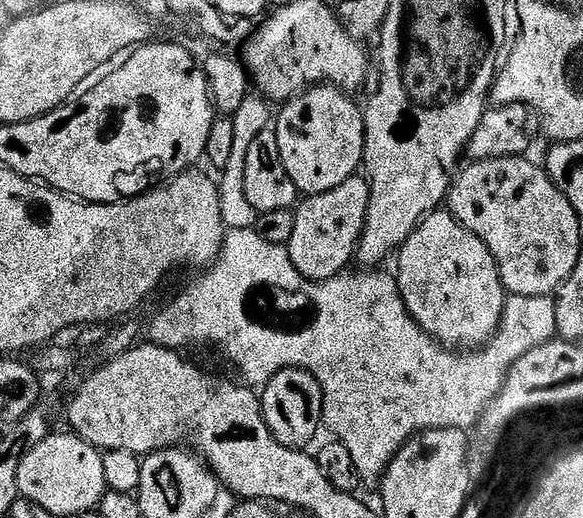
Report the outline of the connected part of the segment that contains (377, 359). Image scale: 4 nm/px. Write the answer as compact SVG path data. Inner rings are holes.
M253 228L229 230L226 233L226 241L222 244L222 253L219 254L218 259L199 275L203 276L191 288L184 289L151 322L150 336L148 336L149 343L159 344L161 348L173 348L175 350L186 350L189 344L207 344L208 347L215 348L220 355L227 356L238 367L239 374L243 376L239 377L250 386L264 386L275 374L285 368L303 368L308 374L312 374L312 378L316 378L316 382L320 382L320 390L322 391L322 422L325 431L330 431L330 436L335 441L343 443L351 451L353 465L358 471L362 482L368 482L368 480L378 482L381 481L382 475L386 473L386 467L390 465L394 455L405 446L411 437L417 436L418 433L427 432L430 428L473 429L478 421L482 419L482 413L485 412L486 407L494 401L496 394L501 390L502 383L512 370L512 366L520 358L524 358L524 354L528 354L528 350L532 350L536 346L540 346L544 342L548 342L558 336L556 306L551 297L507 295L506 312L502 315L497 332L494 333L494 336L486 344L483 344L477 350L451 350L447 345L440 344L434 337L429 336L410 316L404 298L400 294L400 286L397 279L391 273L389 276L386 272L378 272L382 270L358 271L362 272L347 270L341 276L333 276L327 280L312 280L312 286L314 286L312 288L312 298L314 298L314 302L308 302L308 308L306 308L306 300L292 300L292 296L288 296L288 288L292 288L292 284L296 286L296 282L304 282L304 277L300 274L300 270L296 270L296 266L292 266L289 247L285 244L267 242L264 238L260 238L260 234L256 234Z

